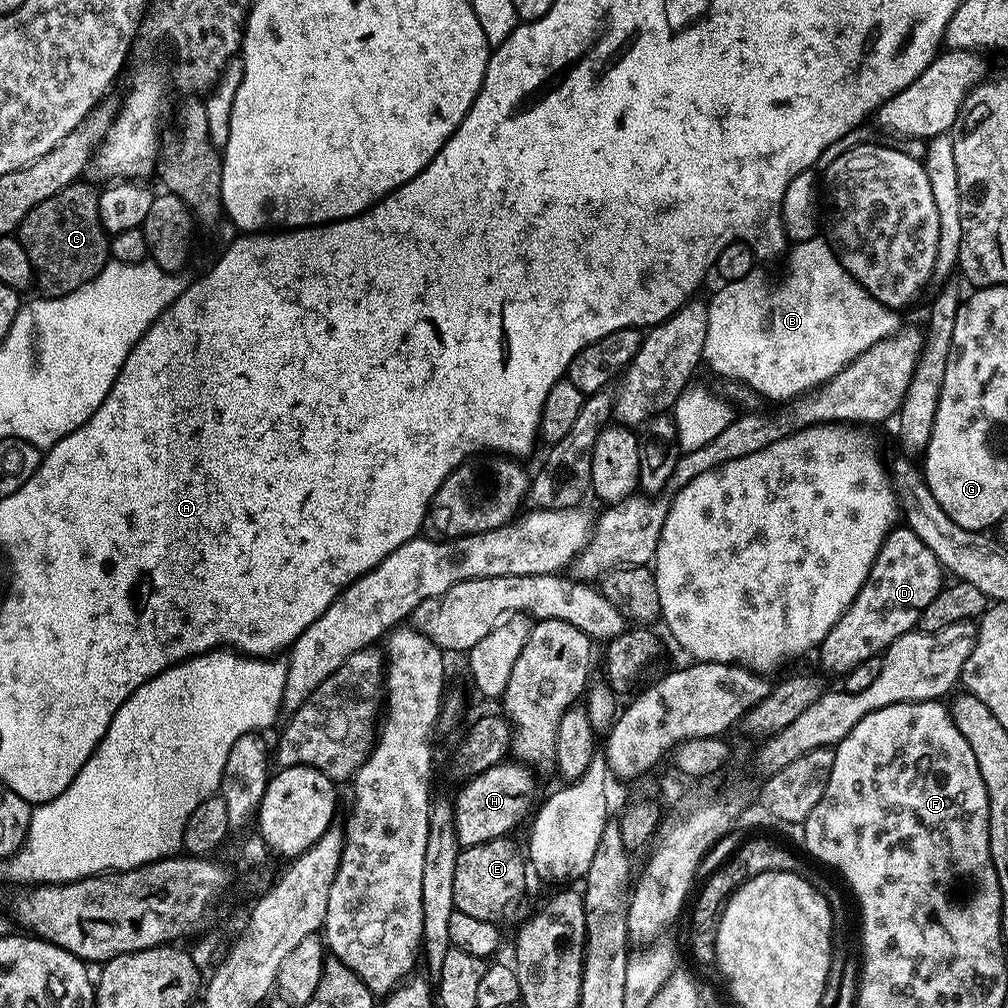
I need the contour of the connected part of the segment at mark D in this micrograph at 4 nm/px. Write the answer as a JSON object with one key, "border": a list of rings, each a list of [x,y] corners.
{"border":[[[897,526],[882,542],[870,574],[854,602],[819,644],[820,664],[825,673],[843,677],[866,658],[880,656],[898,638],[919,625],[922,612],[946,584],[946,571],[929,546],[907,526]]]}

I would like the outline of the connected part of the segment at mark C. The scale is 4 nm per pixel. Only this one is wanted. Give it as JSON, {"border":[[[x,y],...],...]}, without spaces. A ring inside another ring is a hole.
{"border":[[[84,183],[66,186],[54,198],[38,202],[19,226],[18,238],[26,250],[26,258],[30,258],[35,287],[40,287],[45,297],[65,296],[78,290],[78,286],[95,278],[110,259],[110,236],[98,214],[97,189]]]}

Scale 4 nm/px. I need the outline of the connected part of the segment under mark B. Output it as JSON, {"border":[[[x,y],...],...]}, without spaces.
{"border":[[[827,239],[799,241],[787,253],[787,260],[788,273],[781,284],[771,284],[766,277],[759,276],[759,271],[753,270],[746,278],[721,283],[712,300],[707,301],[709,322],[703,363],[709,364],[718,375],[728,376],[724,378],[729,381],[747,384],[761,397],[780,400],[776,402],[795,400],[819,388],[851,360],[870,350],[870,346],[893,336],[902,324],[893,309],[873,298],[846,271]]]}

